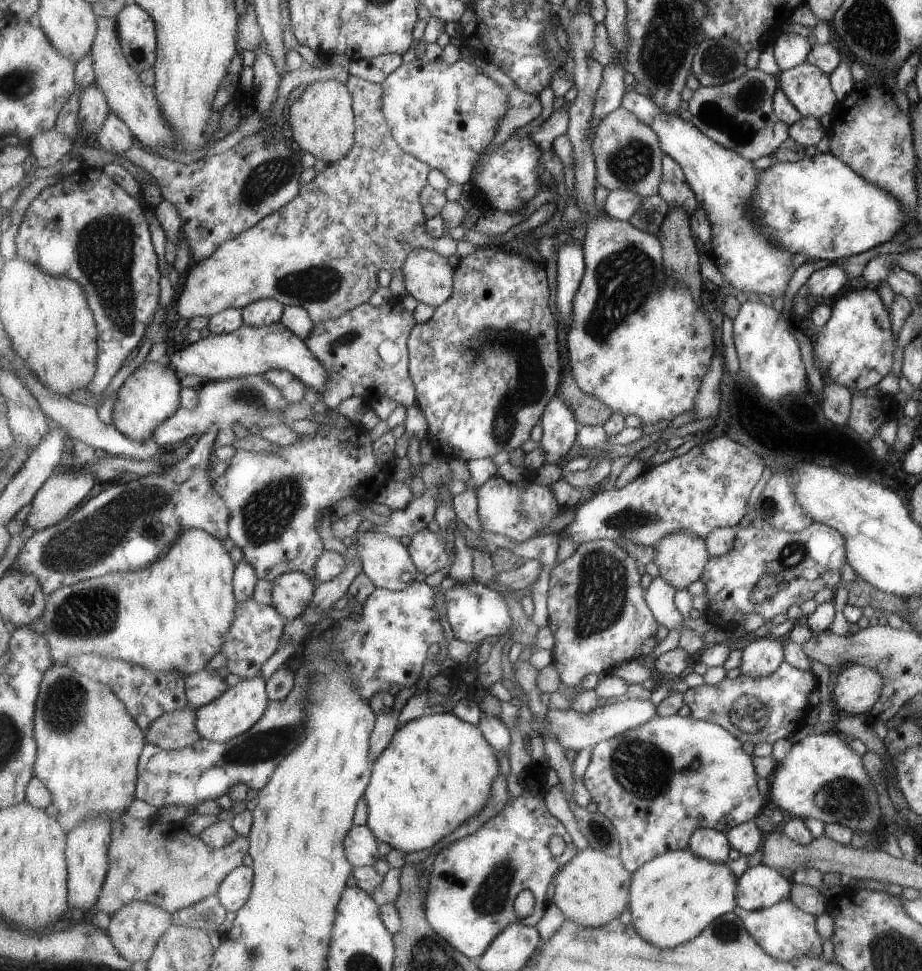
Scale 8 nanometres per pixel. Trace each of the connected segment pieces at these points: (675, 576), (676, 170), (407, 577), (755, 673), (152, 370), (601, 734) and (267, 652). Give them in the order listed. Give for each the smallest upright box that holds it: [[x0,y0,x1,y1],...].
[[653,531,711,590],[659,155,700,215],[354,529,419,591],[739,637,784,679],[113,362,181,441],[548,696,658,753],[221,598,289,679]]

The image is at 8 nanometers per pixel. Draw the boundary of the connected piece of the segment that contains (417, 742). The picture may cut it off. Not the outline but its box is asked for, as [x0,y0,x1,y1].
[365,712,499,854]

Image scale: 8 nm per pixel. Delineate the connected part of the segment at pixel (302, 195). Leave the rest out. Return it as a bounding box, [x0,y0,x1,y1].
[176,76,437,323]

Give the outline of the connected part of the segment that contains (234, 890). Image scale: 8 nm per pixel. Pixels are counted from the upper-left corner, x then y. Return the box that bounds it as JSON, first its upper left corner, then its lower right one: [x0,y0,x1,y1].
[218,865,255,913]

